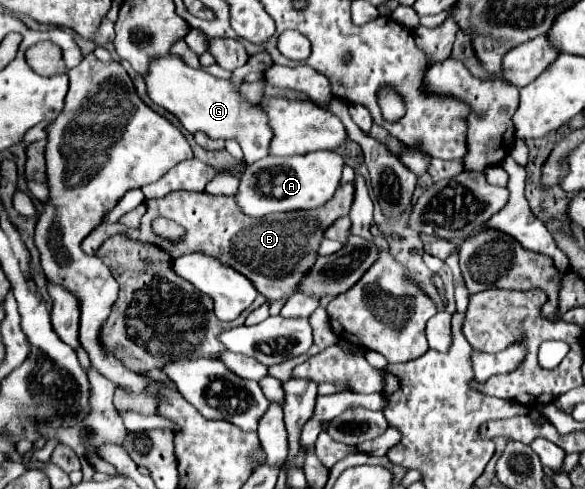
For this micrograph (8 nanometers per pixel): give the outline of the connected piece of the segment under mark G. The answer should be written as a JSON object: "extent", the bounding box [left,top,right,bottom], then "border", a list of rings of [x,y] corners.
{"extent":[144,55,272,165],"border":[[[162,55],[150,63],[144,75],[150,99],[174,113],[188,133],[206,133],[210,139],[234,139],[244,151],[244,161],[252,165],[270,155],[272,129],[260,103],[250,103],[232,81],[216,79],[206,71],[188,67],[178,55]]]}

